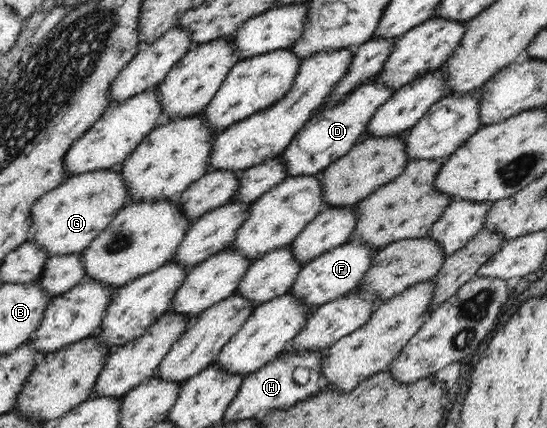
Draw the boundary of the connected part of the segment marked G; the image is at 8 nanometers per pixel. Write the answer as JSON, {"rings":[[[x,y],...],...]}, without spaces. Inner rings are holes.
{"rings":[[[120,166],[95,169],[94,171],[70,174],[56,189],[42,195],[32,208],[31,239],[44,246],[49,255],[84,252],[90,242],[112,221],[127,203],[129,203],[130,188],[124,180]]]}

